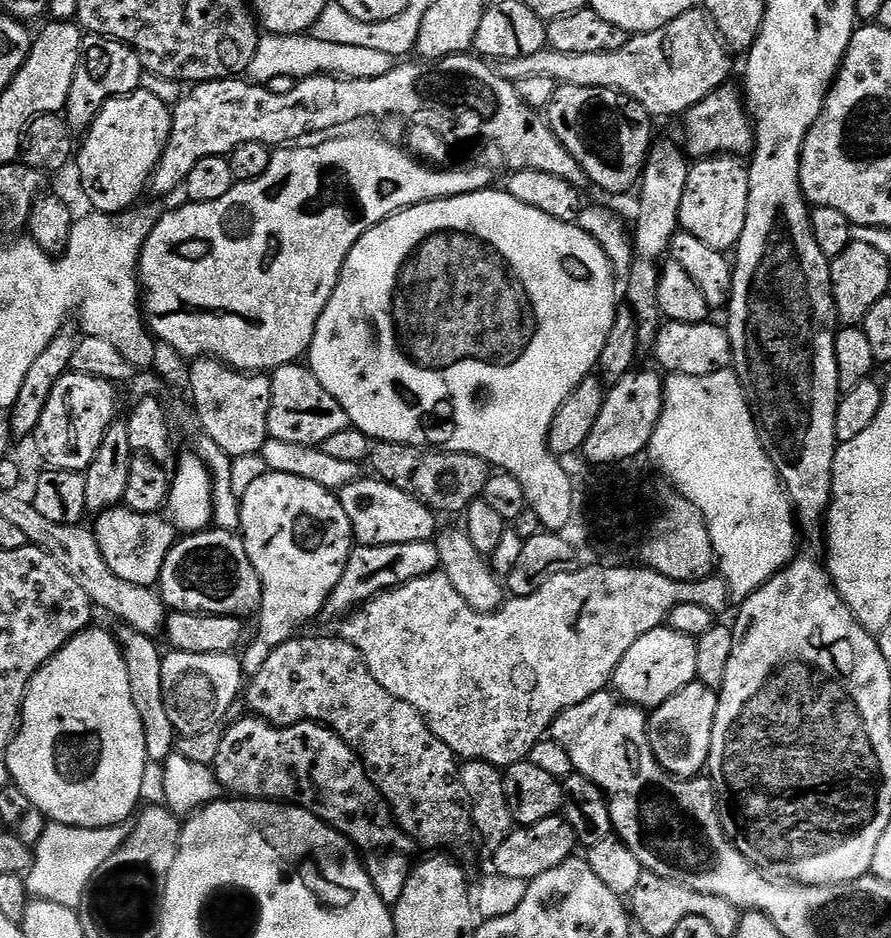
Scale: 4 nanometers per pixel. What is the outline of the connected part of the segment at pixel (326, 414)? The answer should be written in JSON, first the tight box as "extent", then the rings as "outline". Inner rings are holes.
{"extent":[268,362,350,448],"outline":[[[297,362],[287,364],[275,369],[270,376],[272,382],[272,393],[270,394],[270,414],[268,415],[268,435],[278,442],[294,442],[298,446],[310,446],[315,448],[323,446],[326,438],[340,433],[350,427],[348,415],[342,406],[338,406],[338,398],[326,391],[326,386],[318,382],[312,369],[303,363]]]}

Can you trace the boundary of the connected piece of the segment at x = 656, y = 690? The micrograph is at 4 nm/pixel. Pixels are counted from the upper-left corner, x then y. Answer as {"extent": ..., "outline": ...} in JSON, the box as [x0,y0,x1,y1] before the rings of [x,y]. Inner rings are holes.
{"extent":[612,626,697,710],"outline":[[[661,626],[650,630],[650,634],[642,634],[642,638],[638,638],[638,642],[626,650],[626,658],[618,662],[618,670],[612,675],[614,692],[621,700],[635,704],[637,708],[651,710],[662,706],[666,698],[674,698],[678,690],[693,683],[697,666],[695,639]]]}

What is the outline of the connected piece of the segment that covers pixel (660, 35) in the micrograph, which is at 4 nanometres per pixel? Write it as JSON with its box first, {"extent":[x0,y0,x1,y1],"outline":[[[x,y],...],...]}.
{"extent":[498,7,733,118],"outline":[[[703,7],[691,8],[658,30],[633,35],[622,50],[602,54],[562,54],[545,46],[538,54],[526,58],[501,60],[498,71],[513,82],[522,78],[554,78],[557,85],[605,88],[637,100],[654,118],[683,117],[694,105],[716,89],[725,87],[733,57],[720,38],[712,19]]]}

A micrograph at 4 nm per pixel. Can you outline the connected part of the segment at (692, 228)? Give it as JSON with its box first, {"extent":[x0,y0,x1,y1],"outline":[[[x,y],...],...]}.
{"extent":[680,156,750,253],"outline":[[[735,156],[700,158],[689,167],[686,190],[682,194],[680,228],[694,234],[714,250],[731,253],[746,230],[746,210],[750,202],[748,168],[743,159]]]}

